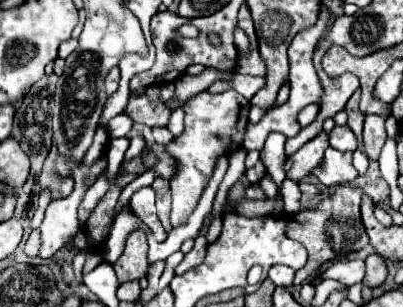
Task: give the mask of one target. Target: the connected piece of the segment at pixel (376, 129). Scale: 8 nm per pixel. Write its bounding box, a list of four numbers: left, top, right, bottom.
[363,116,385,160]

